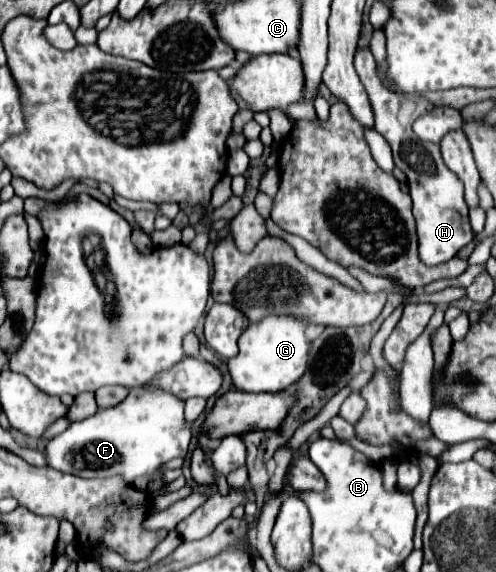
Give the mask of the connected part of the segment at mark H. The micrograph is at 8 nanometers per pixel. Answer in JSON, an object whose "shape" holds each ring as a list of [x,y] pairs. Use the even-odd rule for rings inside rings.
{"shape":[[[360,49],[354,57],[354,65],[358,71],[358,77],[368,93],[368,99],[372,103],[372,113],[376,117],[376,131],[386,137],[386,141],[392,147],[394,163],[398,169],[406,173],[410,197],[414,201],[414,219],[418,229],[418,251],[426,265],[440,265],[450,261],[464,245],[468,245],[474,239],[474,231],[468,221],[468,207],[464,201],[464,187],[452,171],[448,171],[446,163],[442,161],[440,147],[436,143],[426,143],[418,139],[412,131],[412,123],[434,105],[420,97],[420,95],[400,95],[394,91],[388,91],[378,73],[376,73],[376,61],[370,53],[370,49]]]}

